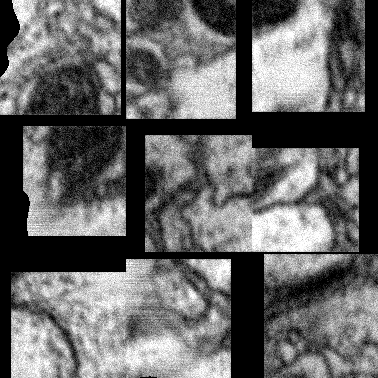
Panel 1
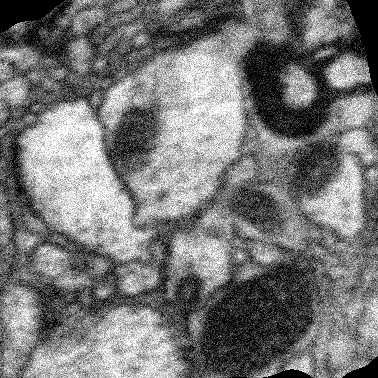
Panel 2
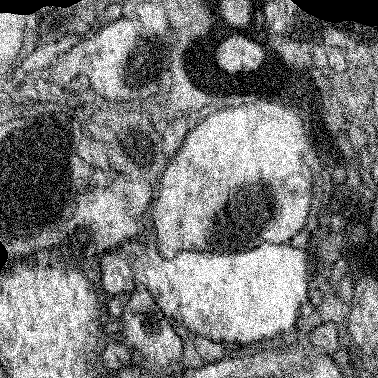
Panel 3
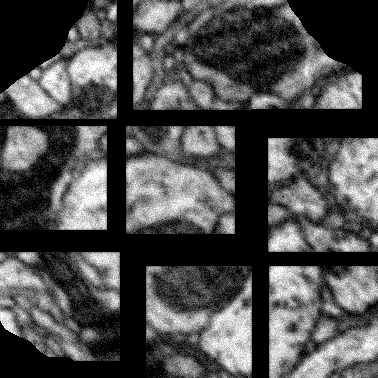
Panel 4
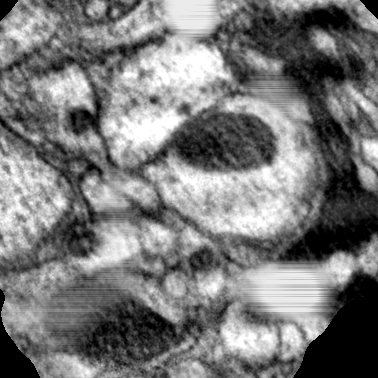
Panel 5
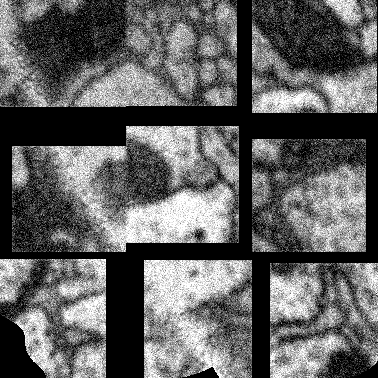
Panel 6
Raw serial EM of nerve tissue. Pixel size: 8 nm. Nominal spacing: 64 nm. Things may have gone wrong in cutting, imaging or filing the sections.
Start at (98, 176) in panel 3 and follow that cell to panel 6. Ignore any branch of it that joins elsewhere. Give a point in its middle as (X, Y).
(230, 73)

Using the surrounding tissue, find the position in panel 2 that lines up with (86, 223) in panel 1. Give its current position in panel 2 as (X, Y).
(166, 368)

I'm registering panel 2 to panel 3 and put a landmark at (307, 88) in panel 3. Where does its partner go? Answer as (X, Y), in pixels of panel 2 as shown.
(235, 27)

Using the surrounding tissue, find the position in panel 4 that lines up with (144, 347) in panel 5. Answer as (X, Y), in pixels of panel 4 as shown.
(215, 32)

